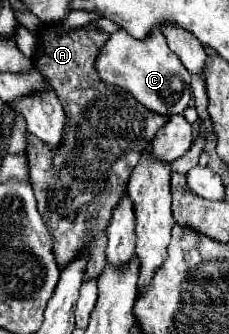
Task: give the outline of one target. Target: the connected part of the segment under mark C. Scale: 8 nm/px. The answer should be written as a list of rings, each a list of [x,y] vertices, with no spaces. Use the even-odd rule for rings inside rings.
[[[124,29],[112,33],[98,53],[96,71],[102,81],[124,87],[154,113],[182,113],[190,101],[190,73],[186,73],[186,67],[178,61],[178,55],[168,49],[160,29],[154,29],[146,39],[148,41],[138,41],[130,37]]]

